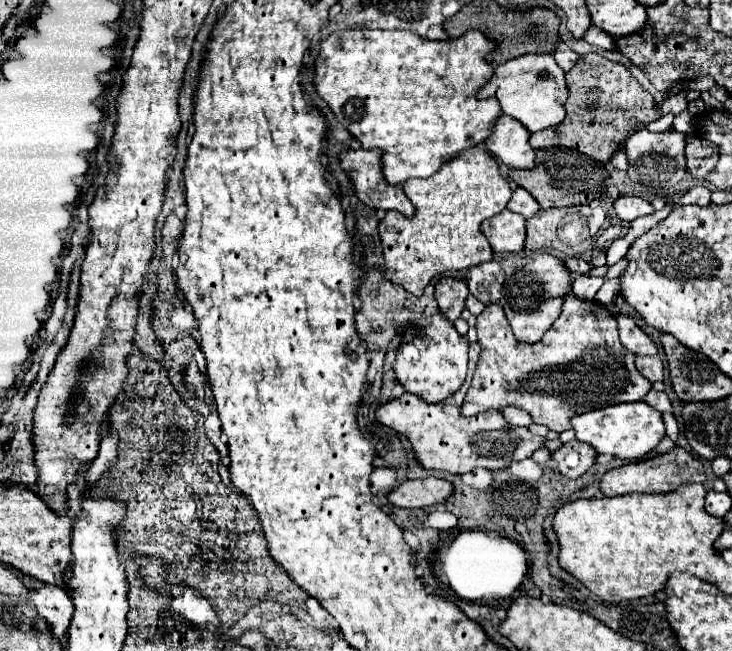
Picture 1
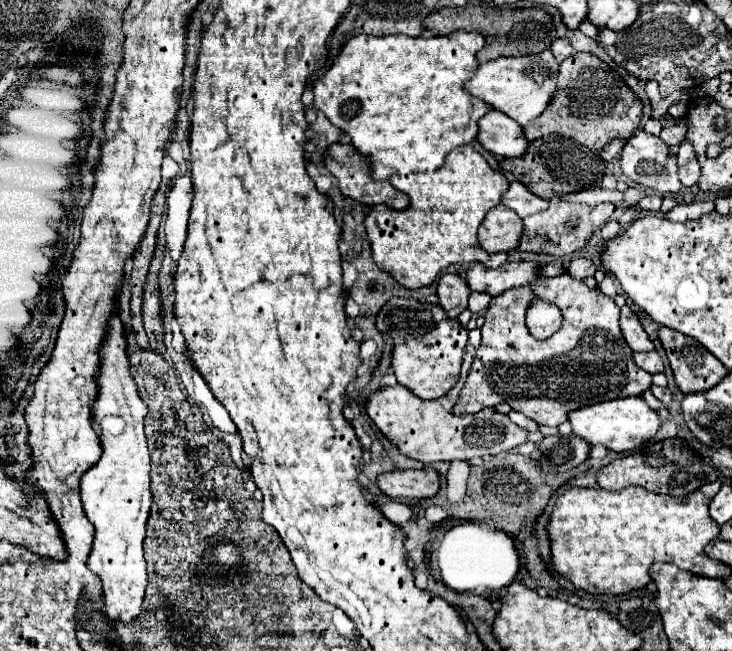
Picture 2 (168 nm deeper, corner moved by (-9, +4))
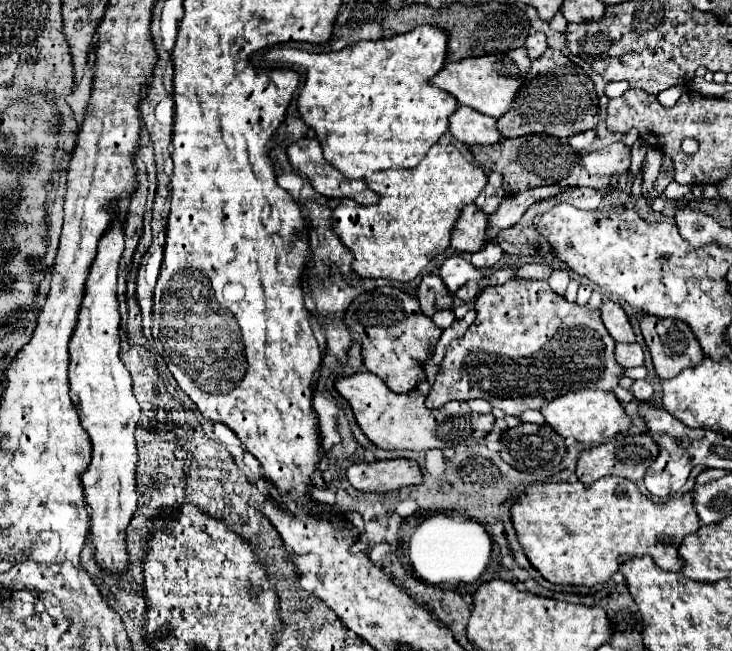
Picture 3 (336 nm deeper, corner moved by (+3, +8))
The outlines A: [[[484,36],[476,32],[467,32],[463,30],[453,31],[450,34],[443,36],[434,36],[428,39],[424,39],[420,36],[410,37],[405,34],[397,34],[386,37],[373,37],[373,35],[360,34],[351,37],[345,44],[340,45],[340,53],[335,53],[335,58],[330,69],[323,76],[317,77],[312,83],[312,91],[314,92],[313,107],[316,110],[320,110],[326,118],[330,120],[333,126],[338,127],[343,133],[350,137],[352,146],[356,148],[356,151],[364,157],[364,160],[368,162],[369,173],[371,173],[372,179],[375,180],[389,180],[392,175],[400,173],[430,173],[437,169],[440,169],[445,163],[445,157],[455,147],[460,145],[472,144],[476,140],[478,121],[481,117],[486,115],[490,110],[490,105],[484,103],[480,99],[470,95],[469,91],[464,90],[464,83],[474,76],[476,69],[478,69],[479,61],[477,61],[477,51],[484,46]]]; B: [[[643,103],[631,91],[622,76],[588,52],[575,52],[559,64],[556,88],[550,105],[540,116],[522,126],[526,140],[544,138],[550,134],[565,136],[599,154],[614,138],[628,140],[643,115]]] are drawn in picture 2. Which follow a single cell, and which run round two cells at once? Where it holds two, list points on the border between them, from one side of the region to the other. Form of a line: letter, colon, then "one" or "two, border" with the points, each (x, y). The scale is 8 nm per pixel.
A: one
B: one

